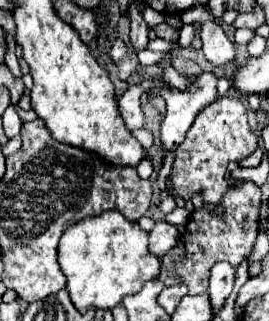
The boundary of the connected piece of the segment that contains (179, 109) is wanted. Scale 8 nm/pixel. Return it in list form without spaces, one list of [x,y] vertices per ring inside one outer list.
[[[203,72],[197,82],[183,92],[175,92],[175,88],[161,92],[167,102],[167,114],[161,122],[163,158],[167,152],[177,150],[177,146],[185,140],[185,134],[197,114],[215,100],[215,84],[217,76],[213,72]]]

